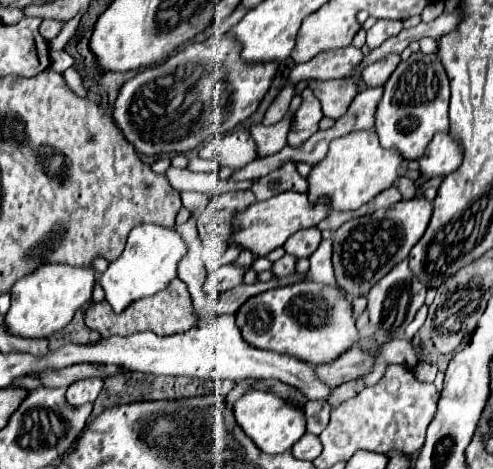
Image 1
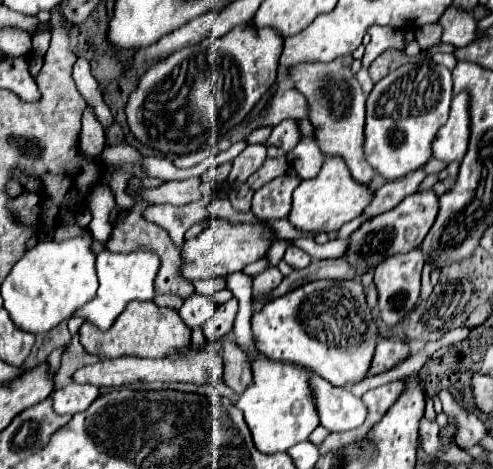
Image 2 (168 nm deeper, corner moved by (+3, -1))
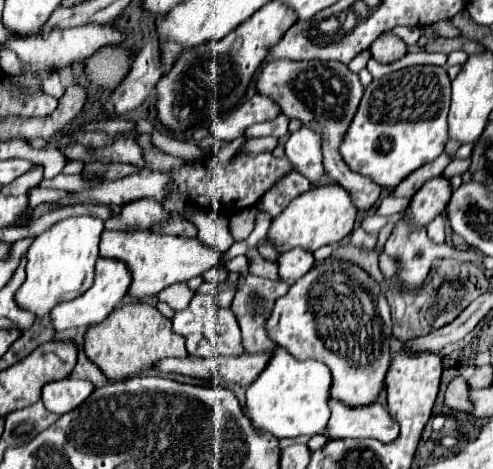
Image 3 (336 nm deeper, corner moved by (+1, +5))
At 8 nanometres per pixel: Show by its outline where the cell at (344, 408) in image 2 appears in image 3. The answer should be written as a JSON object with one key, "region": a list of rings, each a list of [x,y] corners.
{"region":[[[329,400],[331,420],[327,434],[331,438],[373,438],[391,444],[399,436],[399,424],[381,406],[365,406],[365,410],[345,410],[339,402]]]}

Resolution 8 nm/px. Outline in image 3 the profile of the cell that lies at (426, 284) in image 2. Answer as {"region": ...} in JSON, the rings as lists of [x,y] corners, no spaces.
{"region":[[[437,216],[429,226],[427,226],[427,236],[437,242],[443,244],[445,242],[445,220],[441,216]]]}

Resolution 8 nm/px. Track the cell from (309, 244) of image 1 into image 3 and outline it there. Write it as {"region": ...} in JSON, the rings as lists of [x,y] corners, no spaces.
{"region":[[[289,250],[289,254],[281,254],[277,258],[277,266],[279,278],[291,286],[313,266],[313,254],[307,250]]]}

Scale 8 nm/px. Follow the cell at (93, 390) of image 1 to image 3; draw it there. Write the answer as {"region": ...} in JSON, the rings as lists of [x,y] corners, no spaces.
{"region":[[[65,378],[65,380],[45,384],[41,390],[41,400],[49,412],[61,416],[75,410],[91,392],[93,392],[91,382]]]}

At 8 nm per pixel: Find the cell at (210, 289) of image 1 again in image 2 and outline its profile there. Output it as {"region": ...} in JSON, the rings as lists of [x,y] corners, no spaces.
{"region":[[[193,292],[179,308],[179,314],[183,314],[183,320],[187,322],[189,328],[195,328],[195,326],[205,324],[213,316],[215,308],[217,308],[217,304],[213,304],[213,300],[209,296]]]}

